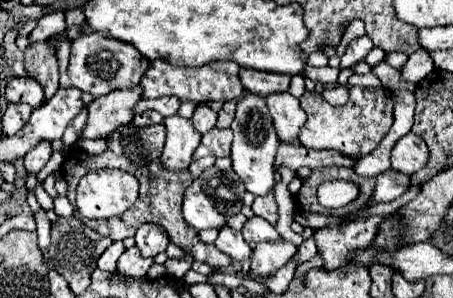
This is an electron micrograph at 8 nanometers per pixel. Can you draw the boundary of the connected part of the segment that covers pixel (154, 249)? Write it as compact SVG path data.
M142 224L134 238L136 238L136 246L144 254L144 258L154 258L156 254L164 252L166 246L170 244L166 230L160 228L158 224Z

